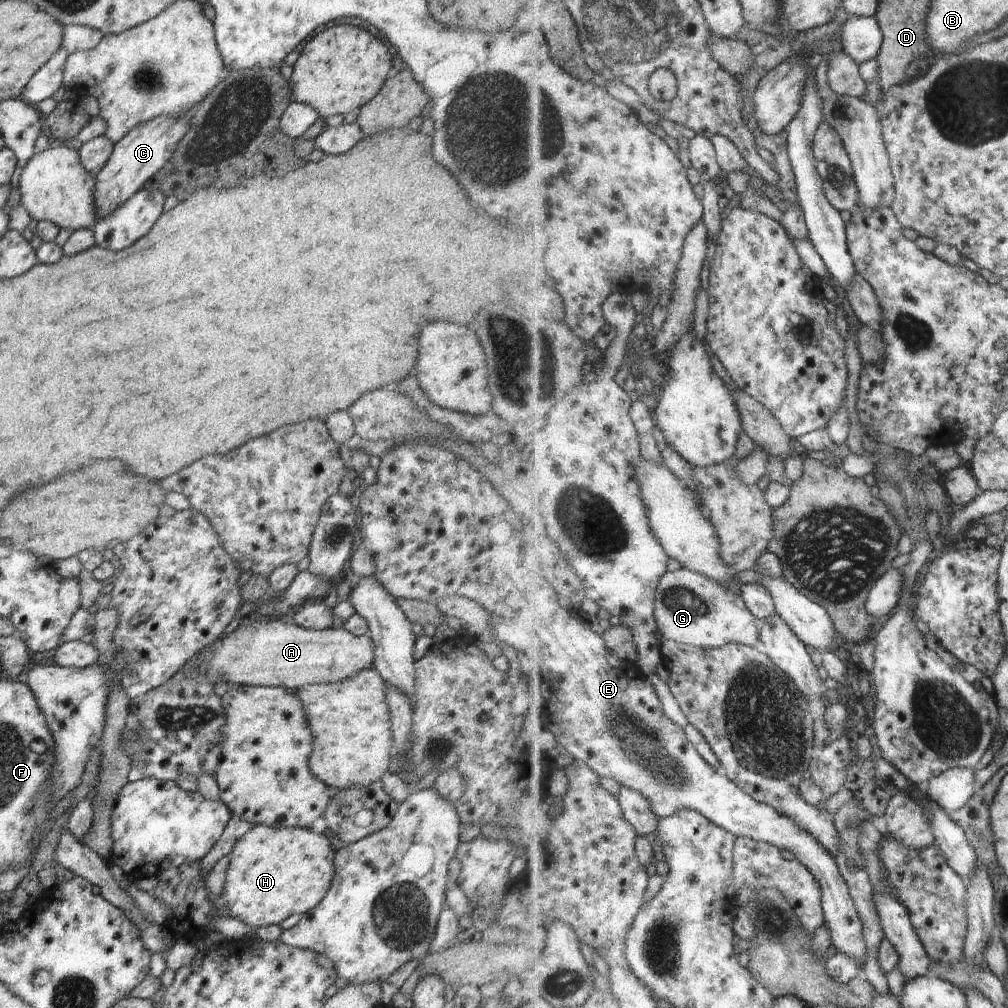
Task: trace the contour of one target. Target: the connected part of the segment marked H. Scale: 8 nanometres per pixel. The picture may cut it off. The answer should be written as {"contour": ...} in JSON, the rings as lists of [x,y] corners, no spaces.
{"contour":[[[256,825],[236,841],[229,855],[230,864],[220,898],[227,904],[232,917],[254,929],[279,925],[292,914],[311,911],[326,896],[335,875],[335,851],[330,841],[324,834],[315,834],[304,827],[278,829],[276,826]]]}

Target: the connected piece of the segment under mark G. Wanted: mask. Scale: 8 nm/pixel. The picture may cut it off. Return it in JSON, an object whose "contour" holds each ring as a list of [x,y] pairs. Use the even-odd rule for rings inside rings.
{"contour":[[[689,568],[668,571],[657,590],[656,614],[666,639],[702,648],[722,648],[730,643],[757,647],[761,621],[740,594]]]}

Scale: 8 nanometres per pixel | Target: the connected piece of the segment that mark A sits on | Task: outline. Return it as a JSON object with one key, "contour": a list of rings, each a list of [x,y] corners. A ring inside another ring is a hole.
{"contour":[[[277,619],[261,620],[239,626],[233,632],[201,649],[197,654],[203,655],[197,666],[198,672],[201,672],[213,685],[216,682],[227,682],[231,686],[284,687],[297,691],[307,685],[348,680],[363,670],[372,669],[375,646],[368,634],[357,637],[344,627],[332,626],[329,629],[314,630],[301,627],[296,623],[287,624]]]}

